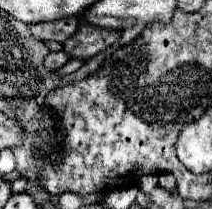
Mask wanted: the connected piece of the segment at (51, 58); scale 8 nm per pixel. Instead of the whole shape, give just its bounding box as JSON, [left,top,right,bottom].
[46,51,70,69]

